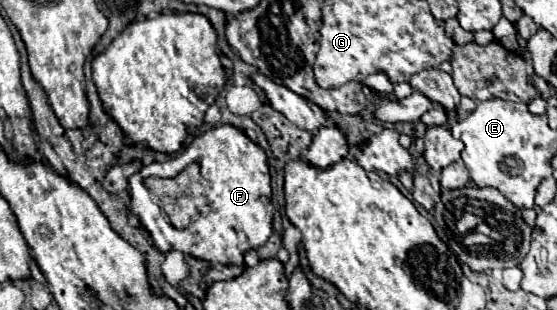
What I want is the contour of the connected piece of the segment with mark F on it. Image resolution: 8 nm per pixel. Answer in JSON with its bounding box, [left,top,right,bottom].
[130,124,274,264]

